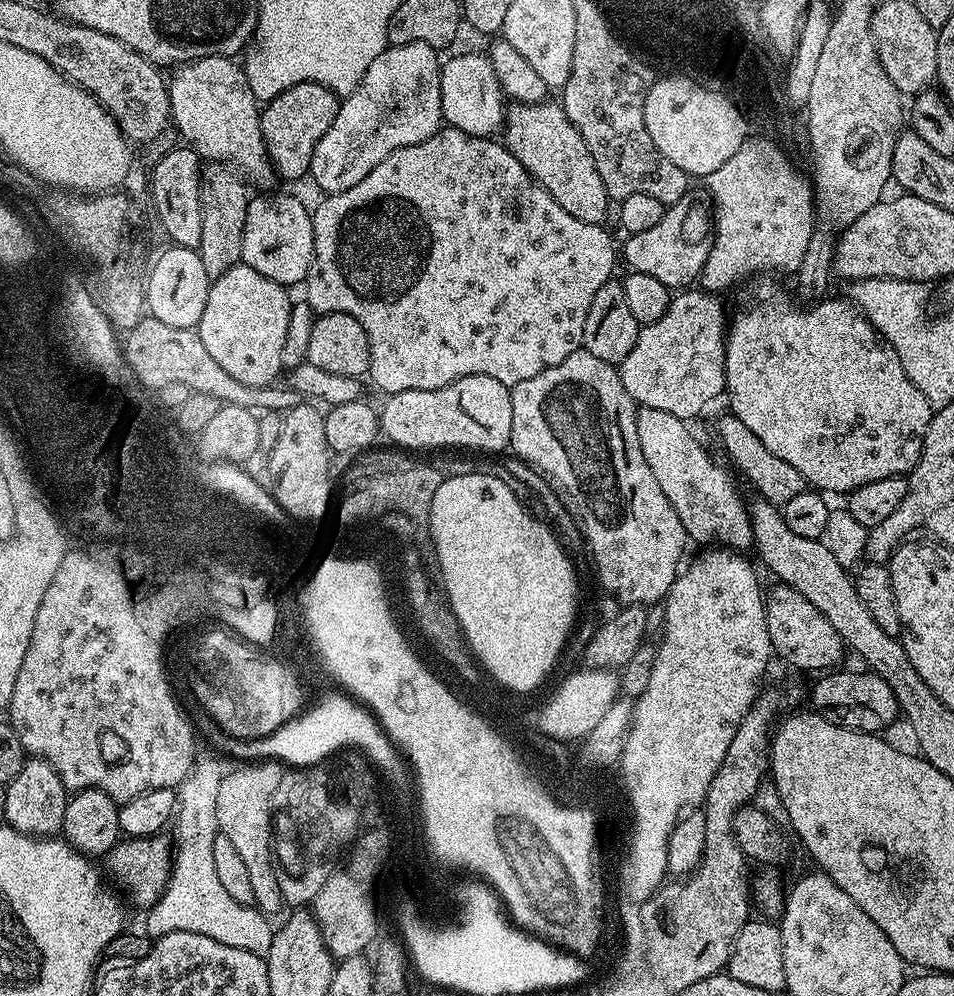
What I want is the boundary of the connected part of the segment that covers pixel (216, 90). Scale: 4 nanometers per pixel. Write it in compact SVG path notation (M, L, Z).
M211 56L179 65L173 72L176 73L167 81L168 101L172 111L170 120L174 128L176 124L177 130L180 131L180 136L184 139L181 141L193 148L205 161L219 162L235 168L249 185L257 184L260 187L257 189L260 190L271 189L268 187L274 182L277 183L278 177L276 169L272 167L272 161L268 158L266 142L262 138L261 105L254 98L246 82L243 67L235 59L226 56Z

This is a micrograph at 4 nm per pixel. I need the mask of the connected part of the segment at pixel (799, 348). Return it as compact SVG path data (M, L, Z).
M760 278L755 281L757 284L748 292L749 308L742 309L733 320L731 317L726 328L724 386L726 401L728 400L729 406L732 407L729 408L731 415L737 416L750 429L750 434L754 434L762 441L762 446L766 446L766 450L771 450L775 456L782 458L782 462L790 462L790 466L794 466L794 470L798 470L798 474L802 474L805 481L821 493L847 494L858 486L866 486L866 482L878 482L878 478L907 477L922 454L926 430L932 421L934 409L926 394L922 394L922 390L918 390L918 386L914 386L914 382L906 378L906 370L902 370L898 354L885 342L879 330L864 317L863 312L852 303L851 299L820 298L807 306L800 306L804 308L796 308L797 301L795 299L792 301L772 280L775 279Z

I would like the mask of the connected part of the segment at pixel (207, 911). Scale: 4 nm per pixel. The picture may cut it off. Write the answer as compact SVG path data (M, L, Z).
M208 750L208 753L197 755L192 766L192 772L178 789L178 807L174 817L174 855L172 857L172 871L168 873L168 885L160 895L160 901L147 909L147 935L159 938L171 932L189 932L190 934L206 934L206 938L214 938L214 942L222 942L222 946L238 946L238 950L250 950L266 954L270 950L274 933L274 925L269 917L259 908L251 904L239 904L230 898L230 893L222 886L214 867L214 838L220 835L218 822L218 790L222 787L222 778L230 770L230 764L223 755Z

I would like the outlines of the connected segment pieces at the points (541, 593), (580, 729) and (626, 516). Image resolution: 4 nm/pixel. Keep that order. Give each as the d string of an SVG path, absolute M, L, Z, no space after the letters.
M467 470L461 471L455 480L448 480L444 483L444 488L439 488L436 492L436 504L432 504L432 532L436 532L436 545L438 545L438 559L440 564L444 564L444 576L446 578L446 590L452 592L452 605L454 606L454 614L458 614L458 622L460 623L460 630L466 634L466 638L472 639L472 644L476 644L476 657L475 659L484 656L484 661L488 663L488 668L492 668L492 672L496 672L496 676L500 676L497 681L498 684L501 680L504 680L502 684L508 684L516 688L533 688L539 689L544 679L548 676L548 671L556 664L556 659L560 656L560 651L564 648L564 643L568 640L568 631L572 628L572 623L576 620L576 572L572 569L572 564L568 561L565 545L560 543L555 532L552 531L551 527L545 521L541 520L539 516L533 516L524 504L512 490L510 486L506 486L506 482L502 482L497 476L492 475L491 471L484 470L484 472L467 472Z
M584 667L582 672L572 672L552 692L552 697L544 704L540 712L540 728L543 735L563 742L583 741L602 717L610 710L613 701L621 691L620 678L615 671L607 668Z
M581 350L570 354L570 358L562 358L558 366L550 366L542 374L534 374L534 378L514 385L510 448L549 480L545 481L572 513L583 539L584 536L588 539L603 591L615 596L624 606L653 606L663 601L681 571L684 543L689 543L690 537L678 514L674 514L670 498L662 494L662 486L650 474L646 458L642 458L636 429L637 407L636 401L626 394L626 386L622 386L617 365L602 362L602 358Z

